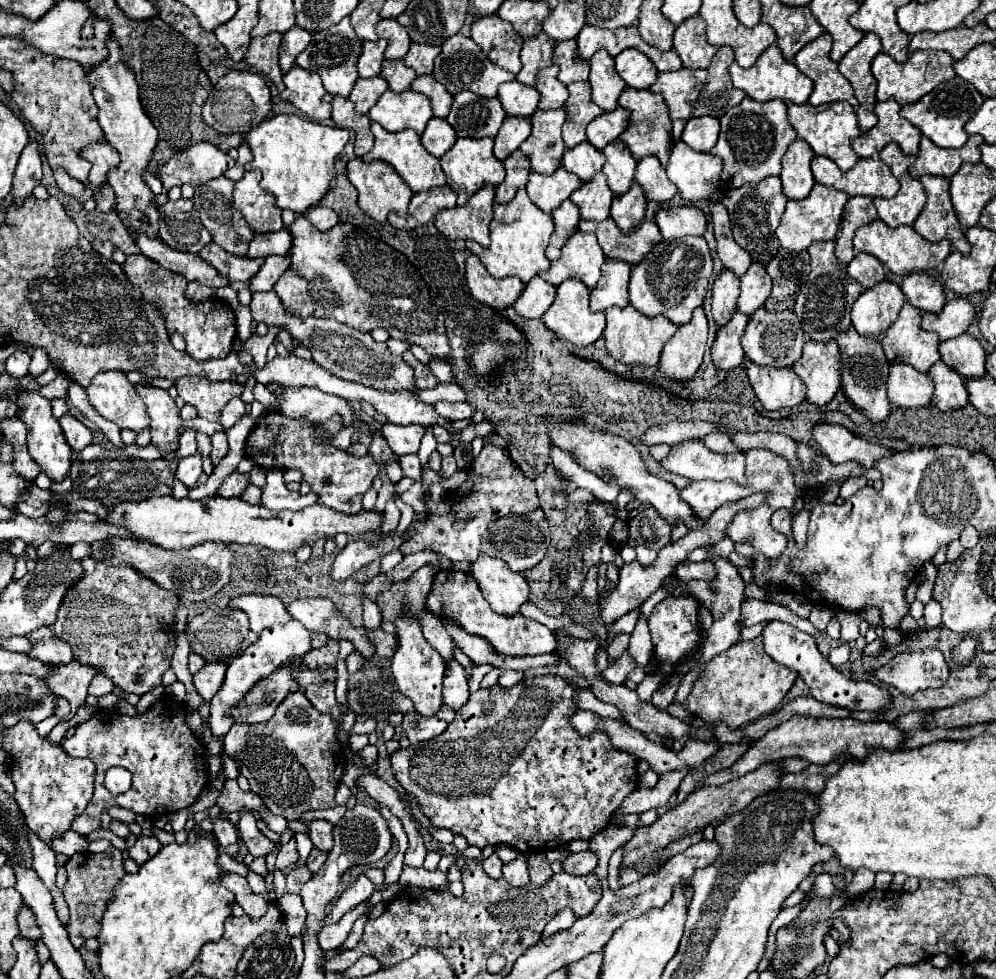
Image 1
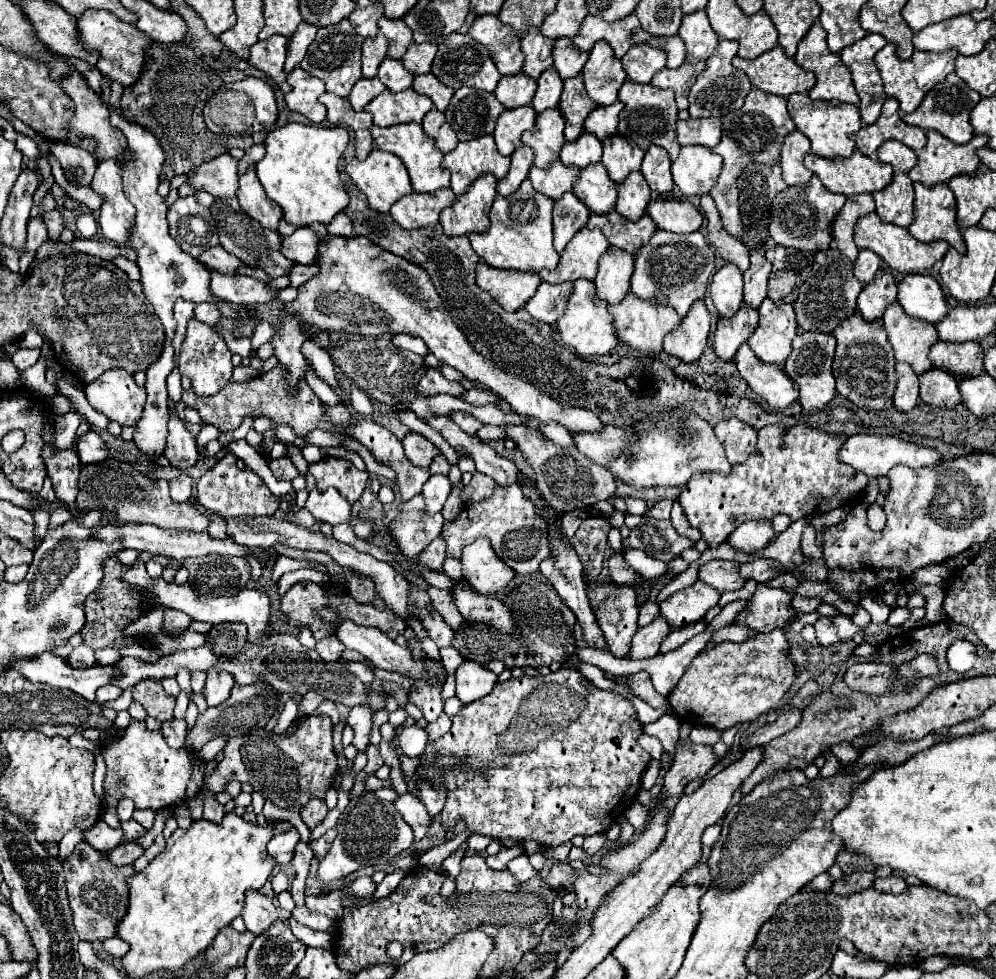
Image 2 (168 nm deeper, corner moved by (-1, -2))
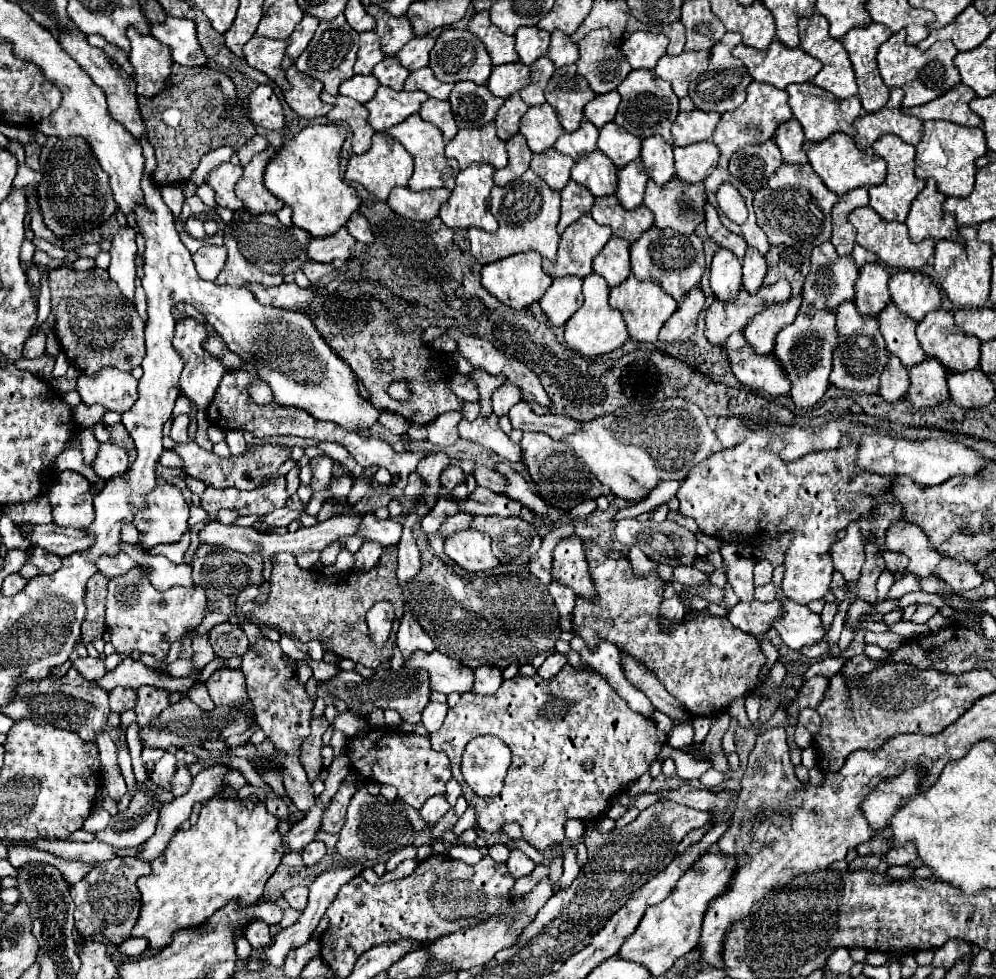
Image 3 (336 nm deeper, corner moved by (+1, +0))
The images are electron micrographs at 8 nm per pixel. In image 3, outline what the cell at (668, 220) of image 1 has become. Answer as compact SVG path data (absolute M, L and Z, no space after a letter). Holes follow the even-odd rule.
M672 178L664 186L648 180L644 206L654 212L656 228L674 228L684 234L692 234L704 220L706 190L704 184L682 184Z

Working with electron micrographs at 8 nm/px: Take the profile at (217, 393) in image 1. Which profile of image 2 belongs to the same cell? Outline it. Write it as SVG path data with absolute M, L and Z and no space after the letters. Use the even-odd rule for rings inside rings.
M272 368L270 372L266 372L264 376L256 376L252 380L246 380L246 382L228 382L226 388L222 388L222 392L218 392L216 396L208 396L208 398L202 398L202 396L194 396L192 390L184 390L182 392L182 402L188 406L188 408L194 408L200 412L202 420L206 424L212 424L216 426L220 432L230 432L230 430L236 430L242 420L246 416L250 418L258 418L258 416L266 416L270 418L276 426L290 426L294 430L296 436L306 436L310 434L312 430L320 428L320 430L326 430L326 432L332 432L332 434L340 434L340 436L348 436L348 424L344 426L338 426L334 422L330 422L326 418L326 408L324 404L320 402L320 398L310 390L310 388L302 388L302 392L290 400L290 396L286 396L284 388L282 388L282 368Z

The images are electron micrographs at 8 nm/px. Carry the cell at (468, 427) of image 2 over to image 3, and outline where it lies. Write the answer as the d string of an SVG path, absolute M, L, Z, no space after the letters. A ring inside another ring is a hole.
M496 414L480 416L474 422L462 418L462 422L458 424L458 432L462 438L482 444L486 450L498 454L508 462L518 462L522 456L520 444L510 442L510 438L500 430Z

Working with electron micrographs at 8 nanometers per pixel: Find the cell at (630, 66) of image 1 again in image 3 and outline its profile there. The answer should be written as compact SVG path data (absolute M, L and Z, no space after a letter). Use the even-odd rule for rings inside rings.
M634 32L624 44L622 50L630 62L630 66L654 70L656 62L666 54L668 38L664 34L652 34L652 32Z

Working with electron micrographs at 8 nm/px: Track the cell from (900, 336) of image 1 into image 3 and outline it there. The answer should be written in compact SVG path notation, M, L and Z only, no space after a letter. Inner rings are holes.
M890 302L878 316L880 332L886 340L886 348L896 354L906 368L912 368L916 362L924 362L926 354L916 338L916 326L912 318L904 316L894 302Z

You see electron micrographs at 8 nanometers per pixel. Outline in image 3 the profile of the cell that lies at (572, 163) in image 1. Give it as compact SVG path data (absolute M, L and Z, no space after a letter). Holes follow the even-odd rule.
M584 120L576 132L572 132L572 134L562 134L562 136L556 140L554 148L556 148L560 154L572 156L572 160L578 162L580 158L584 158L584 156L588 156L588 154L592 154L592 152L598 150L596 142L598 142L598 128L596 128L592 122Z

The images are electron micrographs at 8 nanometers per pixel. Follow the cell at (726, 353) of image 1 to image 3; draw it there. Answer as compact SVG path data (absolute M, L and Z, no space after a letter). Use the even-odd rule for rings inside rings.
M780 280L774 286L762 286L758 294L748 294L740 290L736 302L720 302L714 300L712 306L706 310L706 338L714 346L724 346L732 332L744 330L750 318L762 312L766 306L776 302L786 302L790 298L790 284L788 280Z

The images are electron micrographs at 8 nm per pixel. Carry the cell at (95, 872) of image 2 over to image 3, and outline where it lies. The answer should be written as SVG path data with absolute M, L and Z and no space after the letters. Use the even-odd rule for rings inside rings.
M114 858L108 862L100 862L96 864L78 884L70 886L70 894L72 900L76 904L76 912L74 912L74 920L76 920L76 930L82 938L90 938L90 936L104 936L106 940L110 940L112 944L120 944L130 936L132 926L136 924L138 918L138 910L140 910L140 892L136 888L136 878L138 876L146 876L150 874L150 864L140 860L140 858Z

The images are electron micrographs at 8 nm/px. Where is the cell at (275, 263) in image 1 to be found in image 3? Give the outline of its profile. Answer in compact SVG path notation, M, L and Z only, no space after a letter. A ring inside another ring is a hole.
M306 262L306 266L304 266L304 268L300 268L300 270L308 276L308 280L310 280L310 282L316 282L318 278L322 278L322 276L330 274L330 272L334 270L334 266L332 266L332 264L316 264L316 262Z

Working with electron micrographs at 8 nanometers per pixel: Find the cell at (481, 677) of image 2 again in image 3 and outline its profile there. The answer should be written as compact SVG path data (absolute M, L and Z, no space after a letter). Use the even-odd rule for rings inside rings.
M480 666L474 670L474 686L472 692L476 694L494 694L502 684L502 670L496 666Z

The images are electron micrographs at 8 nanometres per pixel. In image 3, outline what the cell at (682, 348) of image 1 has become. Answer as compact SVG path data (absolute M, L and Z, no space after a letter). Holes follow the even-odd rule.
M694 288L680 304L676 314L672 314L672 318L662 326L660 330L660 340L664 342L676 342L676 340L690 340L694 330L696 330L696 322L698 322L698 314L704 308L704 292L700 288Z

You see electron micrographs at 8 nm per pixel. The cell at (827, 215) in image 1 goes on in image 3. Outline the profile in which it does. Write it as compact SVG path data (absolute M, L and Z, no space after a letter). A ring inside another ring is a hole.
M782 164L782 168L768 180L768 184L754 196L754 212L760 228L766 232L772 246L802 246L816 248L830 240L830 210L838 202L838 194L832 194L824 182L814 174L810 164L792 166Z

